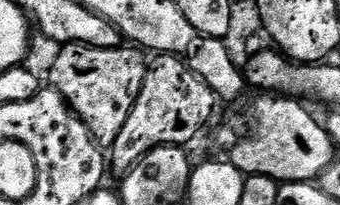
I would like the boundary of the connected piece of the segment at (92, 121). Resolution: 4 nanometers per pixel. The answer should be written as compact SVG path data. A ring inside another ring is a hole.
M67 43L57 51L58 56L50 67L49 86L59 91L66 104L88 125L99 147L113 147L116 137L120 137L120 129L124 129L124 121L128 121L128 113L132 113L132 105L136 105L144 89L147 56L134 45L104 49L87 43Z

